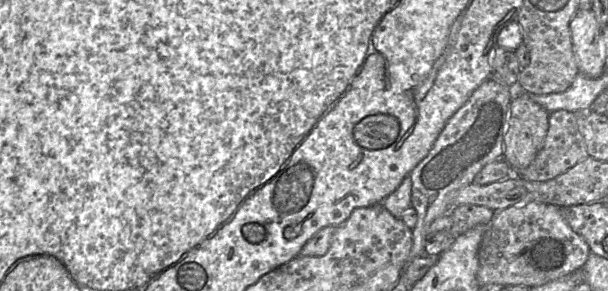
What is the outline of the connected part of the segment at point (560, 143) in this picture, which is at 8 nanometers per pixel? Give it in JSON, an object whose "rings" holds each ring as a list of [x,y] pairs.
{"rings":[[[556,110],[549,114],[548,130],[543,147],[527,168],[514,173],[527,181],[548,181],[566,172],[588,156],[575,112]]]}

